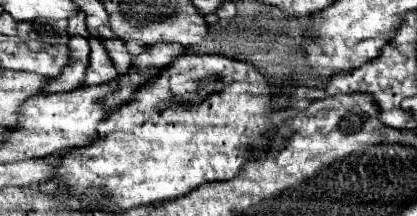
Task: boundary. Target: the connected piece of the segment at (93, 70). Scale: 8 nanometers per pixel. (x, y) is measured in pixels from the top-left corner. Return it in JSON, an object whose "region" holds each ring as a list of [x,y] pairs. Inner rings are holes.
{"region":[[[89,38],[89,44],[91,44],[91,56],[89,56],[89,66],[87,66],[87,72],[83,78],[83,86],[107,84],[107,82],[115,80],[119,74],[117,74],[115,66],[111,64],[103,42],[97,38]]]}

